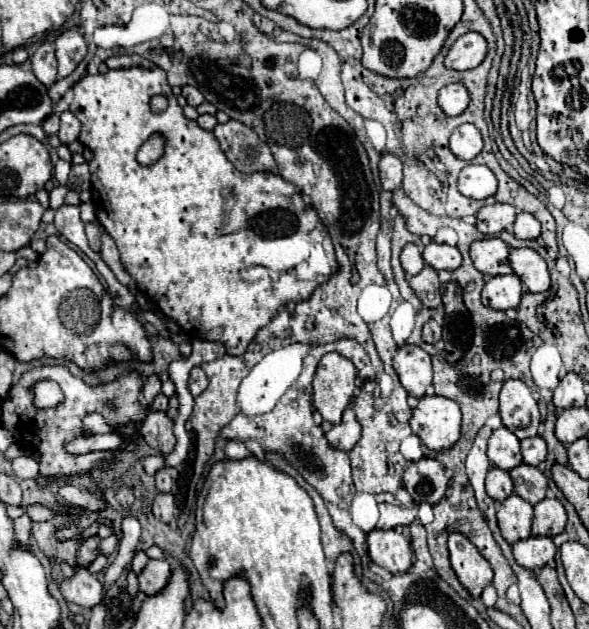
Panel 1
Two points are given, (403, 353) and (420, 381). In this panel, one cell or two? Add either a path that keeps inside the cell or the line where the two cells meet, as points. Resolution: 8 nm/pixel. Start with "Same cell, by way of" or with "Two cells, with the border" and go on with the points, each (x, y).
Same cell, by way of (403, 360)

